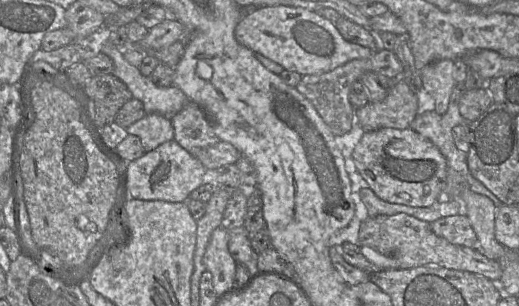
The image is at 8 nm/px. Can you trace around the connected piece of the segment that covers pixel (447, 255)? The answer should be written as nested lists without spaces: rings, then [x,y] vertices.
[[[405,213],[377,215],[362,222],[358,244],[373,248],[385,257],[384,269],[408,269],[419,266],[435,266],[468,271],[498,282],[502,275],[500,264],[487,258],[478,248],[451,244],[435,235],[430,223]]]

